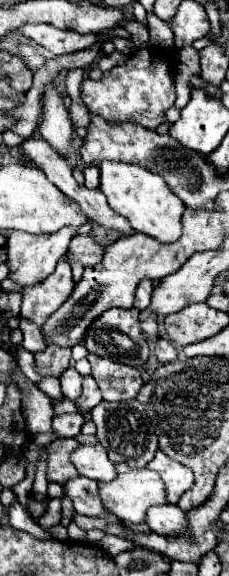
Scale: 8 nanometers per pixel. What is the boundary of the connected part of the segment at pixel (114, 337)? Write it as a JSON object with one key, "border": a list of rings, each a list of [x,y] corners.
{"border":[[[114,307],[114,309],[108,309],[104,311],[100,317],[96,317],[96,321],[92,321],[92,325],[88,327],[88,333],[84,335],[84,347],[88,353],[94,353],[98,357],[108,357],[112,361],[118,361],[118,363],[124,363],[124,365],[132,365],[132,367],[142,367],[146,365],[148,361],[148,343],[146,343],[146,337],[140,329],[140,323],[138,323],[138,313],[134,307],[132,309],[120,309],[120,307]]]}

